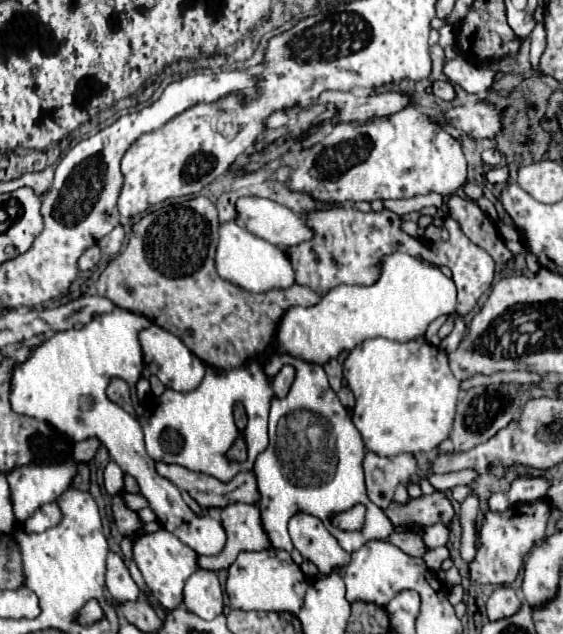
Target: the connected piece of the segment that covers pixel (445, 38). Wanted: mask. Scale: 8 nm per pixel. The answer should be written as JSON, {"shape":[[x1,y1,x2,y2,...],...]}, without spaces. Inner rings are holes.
{"shape":[[445,25,440,29,438,45,445,48,455,43,456,35,452,25]]}

